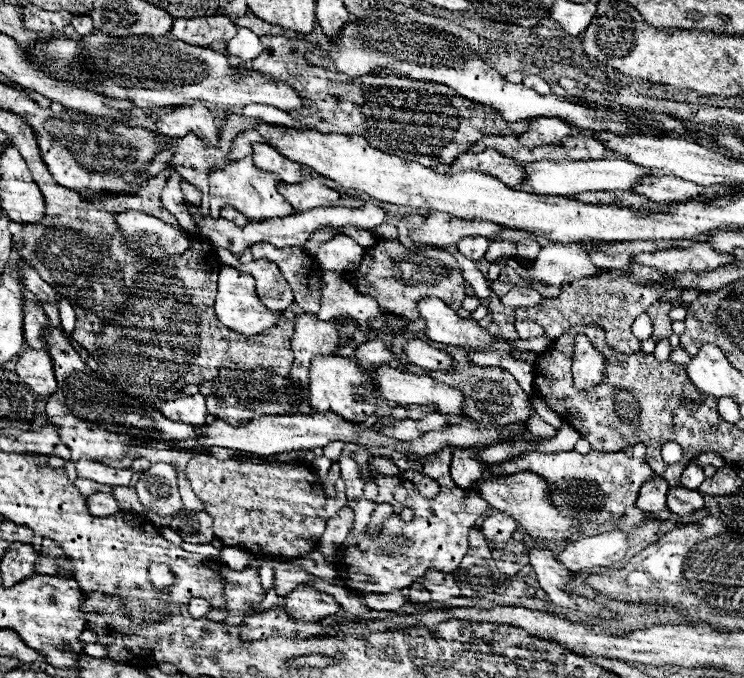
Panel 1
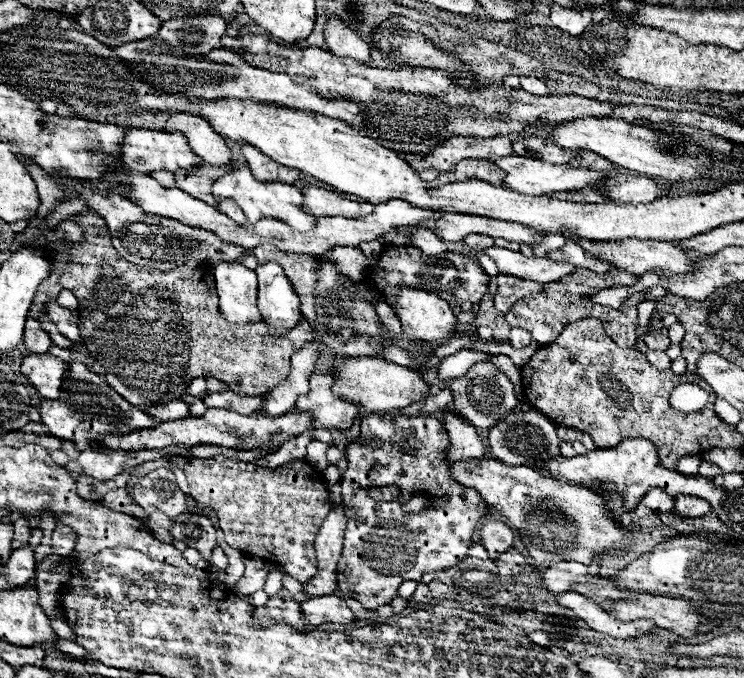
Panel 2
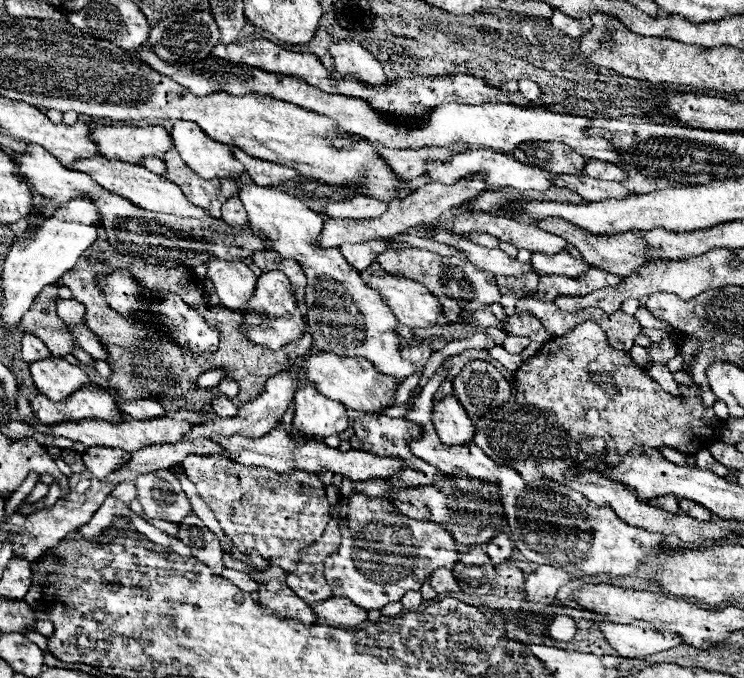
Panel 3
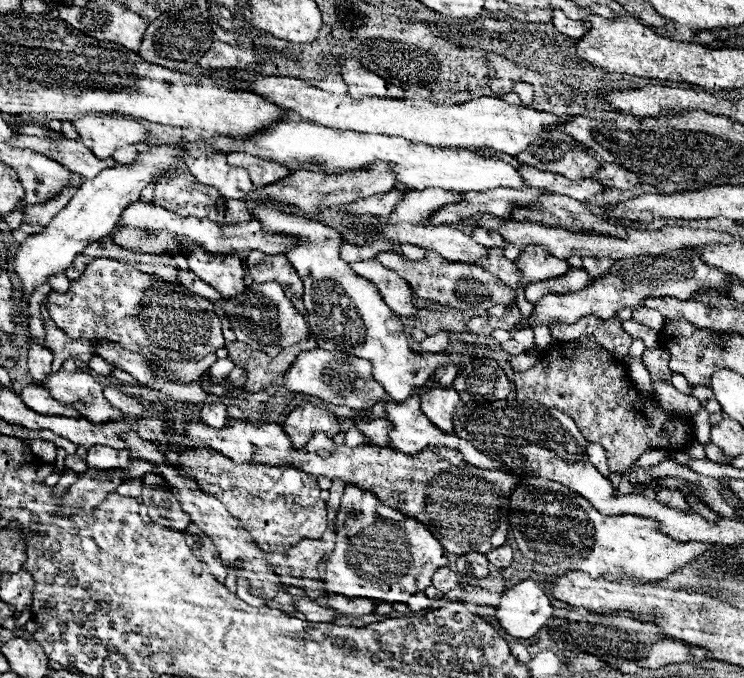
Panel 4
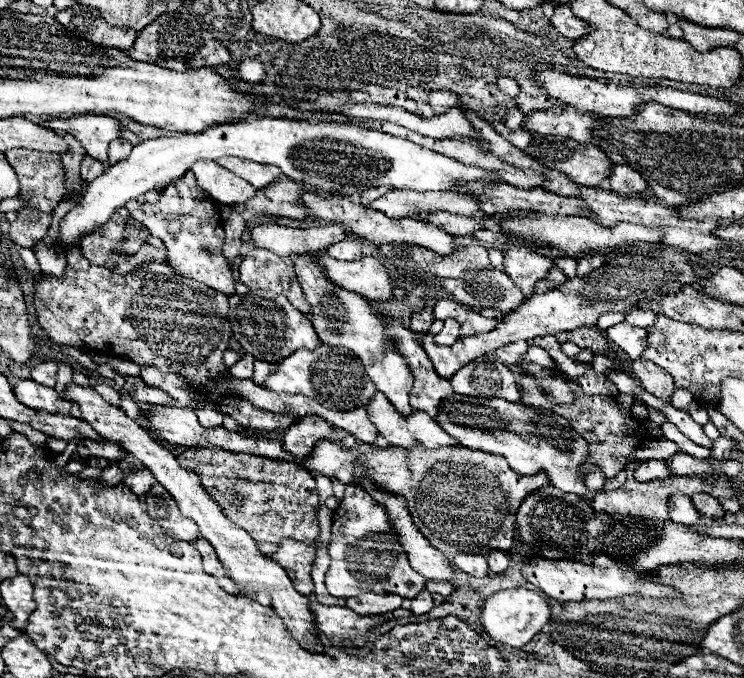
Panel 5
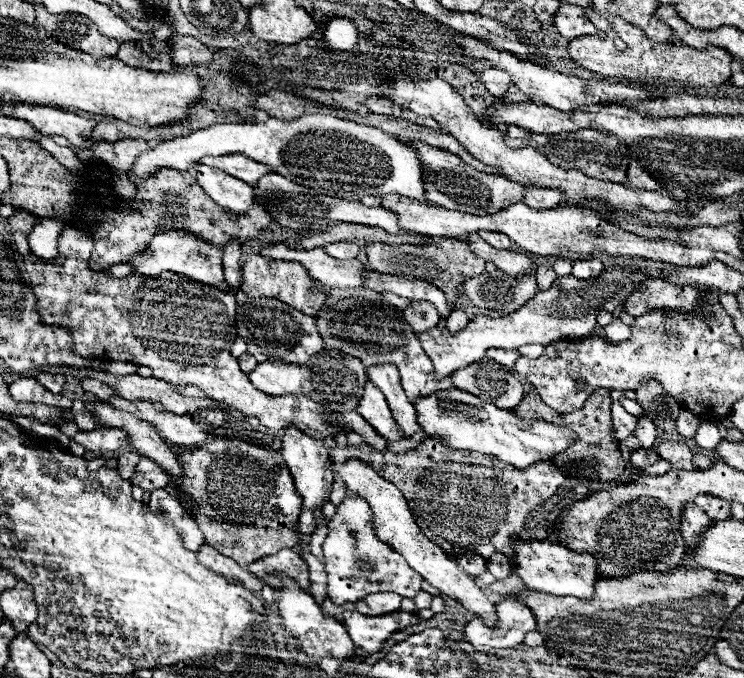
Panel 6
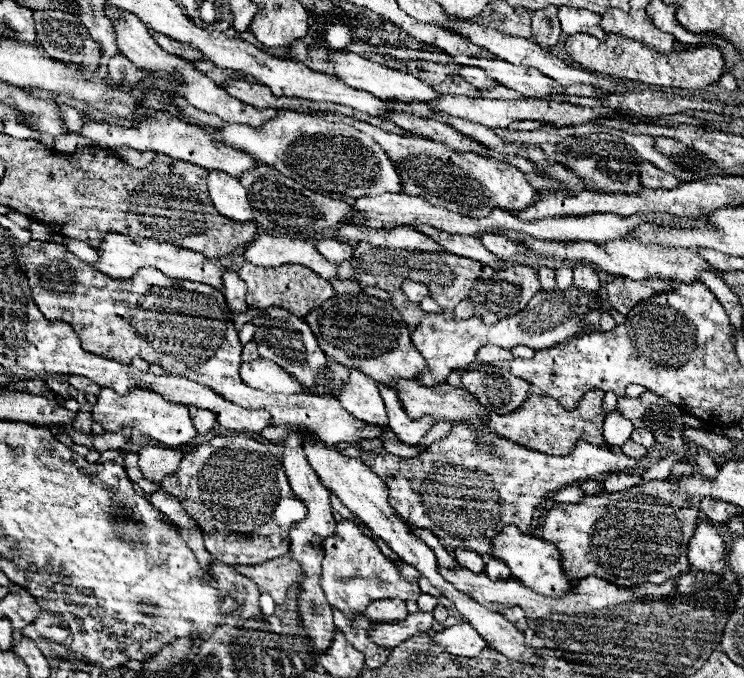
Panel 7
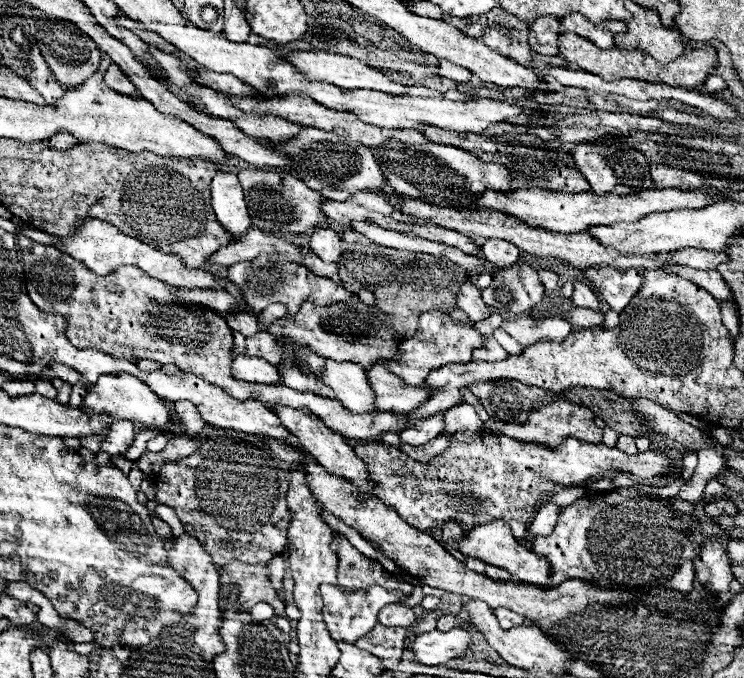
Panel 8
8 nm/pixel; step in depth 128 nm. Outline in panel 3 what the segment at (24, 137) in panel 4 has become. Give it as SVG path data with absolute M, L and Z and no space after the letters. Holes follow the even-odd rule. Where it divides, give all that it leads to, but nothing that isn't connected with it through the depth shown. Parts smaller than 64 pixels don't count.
M96 156L96 158L80 158L74 164L70 164L68 168L90 174L102 188L106 188L106 190L110 190L110 192L114 192L122 198L128 198L130 202L134 202L136 206L140 206L144 210L174 214L174 216L180 216L180 218L198 218L198 220L204 220L204 222L210 222L210 224L224 224L222 220L214 220L206 212L198 210L198 206L192 206L186 200L186 196L178 190L178 186L162 180L158 174L152 174L150 170L146 170L142 166L136 166L136 164L130 164L130 162L110 162L106 158Z

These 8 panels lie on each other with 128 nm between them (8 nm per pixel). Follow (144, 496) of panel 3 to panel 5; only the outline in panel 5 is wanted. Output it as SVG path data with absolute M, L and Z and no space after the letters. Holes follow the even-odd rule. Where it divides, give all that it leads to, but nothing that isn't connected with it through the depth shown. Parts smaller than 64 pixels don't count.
M154 484L154 488L146 494L146 504L150 518L154 518L162 526L162 530L166 530L166 534L170 534L172 538L192 544L200 536L196 522L180 514L174 498L166 494L164 486Z

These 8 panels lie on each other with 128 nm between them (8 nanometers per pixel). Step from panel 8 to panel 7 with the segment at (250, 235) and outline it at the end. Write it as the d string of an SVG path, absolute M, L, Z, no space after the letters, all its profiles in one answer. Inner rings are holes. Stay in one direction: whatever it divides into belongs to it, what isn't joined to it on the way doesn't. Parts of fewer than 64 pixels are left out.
M258 234L244 250L244 260L254 262L256 266L282 266L282 264L302 264L314 270L324 280L336 278L336 264L326 262L314 244L292 240L292 238L274 238L268 234Z

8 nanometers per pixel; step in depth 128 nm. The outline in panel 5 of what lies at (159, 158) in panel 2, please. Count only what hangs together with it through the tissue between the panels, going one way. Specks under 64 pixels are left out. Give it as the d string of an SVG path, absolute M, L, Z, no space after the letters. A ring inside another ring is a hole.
M70 116L70 118L50 118L38 122L38 126L46 130L62 130L72 134L84 148L86 154L100 160L105 169L110 167L108 162L108 144L118 136L118 128L122 126L118 120L110 116Z

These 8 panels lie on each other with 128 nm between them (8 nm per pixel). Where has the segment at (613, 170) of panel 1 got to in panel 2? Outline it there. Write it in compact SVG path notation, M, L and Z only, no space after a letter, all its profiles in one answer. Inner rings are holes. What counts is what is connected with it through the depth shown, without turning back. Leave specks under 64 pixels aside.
M490 156L490 162L494 162L498 168L502 168L506 172L504 186L508 186L514 192L530 194L530 196L582 190L590 184L596 184L596 182L602 182L608 178L608 174L598 174L596 170L578 170L572 166L554 166L554 164L548 164L542 160L532 160L532 158L522 158L522 156L504 156L504 158Z

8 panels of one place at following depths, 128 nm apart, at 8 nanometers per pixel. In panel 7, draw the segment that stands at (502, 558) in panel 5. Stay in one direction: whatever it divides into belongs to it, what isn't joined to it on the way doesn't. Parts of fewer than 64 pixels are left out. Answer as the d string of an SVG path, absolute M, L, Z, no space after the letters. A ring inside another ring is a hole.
M494 558L488 560L484 572L488 574L490 580L508 580L508 578L512 576L512 574L510 574L510 568L502 566L502 562L494 562Z

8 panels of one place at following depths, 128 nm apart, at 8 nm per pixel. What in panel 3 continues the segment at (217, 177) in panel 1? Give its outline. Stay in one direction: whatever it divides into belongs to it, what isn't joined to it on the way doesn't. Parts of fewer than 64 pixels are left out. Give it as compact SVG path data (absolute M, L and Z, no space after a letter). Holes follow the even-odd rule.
M244 182L238 190L238 196L248 212L250 226L260 230L266 238L272 240L272 250L284 258L296 260L306 274L306 322L308 332L312 334L316 346L338 356L362 356L376 364L380 374L392 376L396 382L404 382L412 374L422 374L424 366L414 366L400 356L402 340L394 332L396 316L390 312L384 296L378 290L366 286L360 278L360 272L354 270L340 254L338 248L316 248L316 242L322 234L324 220L320 214L312 212L304 202L292 194L262 188L254 182Z

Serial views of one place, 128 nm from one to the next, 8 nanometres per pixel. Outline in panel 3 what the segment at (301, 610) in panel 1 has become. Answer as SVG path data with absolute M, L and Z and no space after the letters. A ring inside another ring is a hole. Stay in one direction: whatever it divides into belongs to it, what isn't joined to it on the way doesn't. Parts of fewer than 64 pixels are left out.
M332 596L328 600L312 604L314 614L320 618L320 622L336 622L336 626L358 626L366 620L368 610L352 604L344 596Z

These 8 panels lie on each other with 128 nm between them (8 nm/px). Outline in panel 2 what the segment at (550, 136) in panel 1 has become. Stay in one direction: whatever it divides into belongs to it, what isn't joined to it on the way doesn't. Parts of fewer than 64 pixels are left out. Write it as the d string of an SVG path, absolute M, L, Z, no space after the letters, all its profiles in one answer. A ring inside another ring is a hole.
M526 136L520 138L512 144L514 154L518 156L526 156L526 158L538 158L550 164L558 164L564 166L568 162L572 162L578 156L578 150L562 150L560 146L550 144L544 138L534 138L534 136Z

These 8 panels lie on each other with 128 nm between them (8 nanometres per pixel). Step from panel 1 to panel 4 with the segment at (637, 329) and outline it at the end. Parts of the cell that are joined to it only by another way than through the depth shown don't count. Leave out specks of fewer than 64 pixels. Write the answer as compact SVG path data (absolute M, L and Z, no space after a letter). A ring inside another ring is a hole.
M644 306L634 308L632 320L636 320L636 322L642 324L642 326L654 328L654 330L660 330L660 328L662 328L662 316L660 316L656 310L648 310L648 308L644 308Z

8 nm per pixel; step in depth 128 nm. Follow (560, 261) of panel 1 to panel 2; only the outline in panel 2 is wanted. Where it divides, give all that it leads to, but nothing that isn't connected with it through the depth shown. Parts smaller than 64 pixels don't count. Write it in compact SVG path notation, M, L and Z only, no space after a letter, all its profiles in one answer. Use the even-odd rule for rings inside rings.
M492 246L490 250L482 250L482 254L490 256L502 274L510 274L516 278L526 278L534 282L554 282L574 272L574 266L566 266L564 262L550 262L548 258L526 258L520 252L512 252L506 248Z

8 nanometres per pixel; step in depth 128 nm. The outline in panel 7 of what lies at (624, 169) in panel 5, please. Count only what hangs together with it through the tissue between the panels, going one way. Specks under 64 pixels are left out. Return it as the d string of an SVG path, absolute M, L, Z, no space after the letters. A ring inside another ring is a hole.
M650 162L640 164L640 178L642 186L650 186L652 190L658 190L658 186L680 186L680 180L668 172L662 172Z

